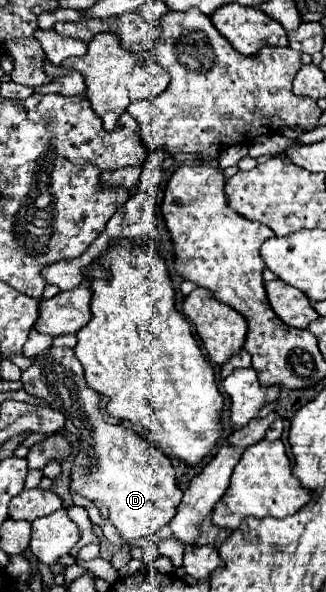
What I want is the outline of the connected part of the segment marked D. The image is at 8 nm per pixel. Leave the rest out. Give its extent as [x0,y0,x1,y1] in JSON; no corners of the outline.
[22,347,182,541]

